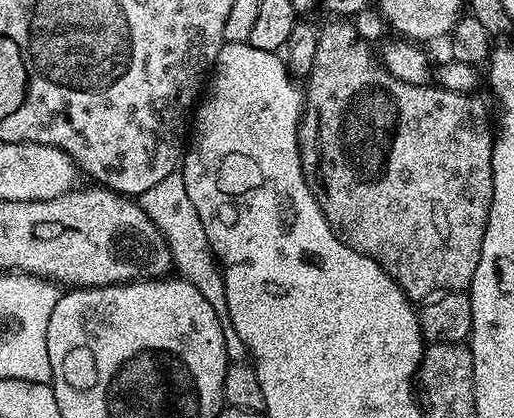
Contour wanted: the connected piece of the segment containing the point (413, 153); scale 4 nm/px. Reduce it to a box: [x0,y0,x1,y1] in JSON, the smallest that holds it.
[307,19,493,303]

